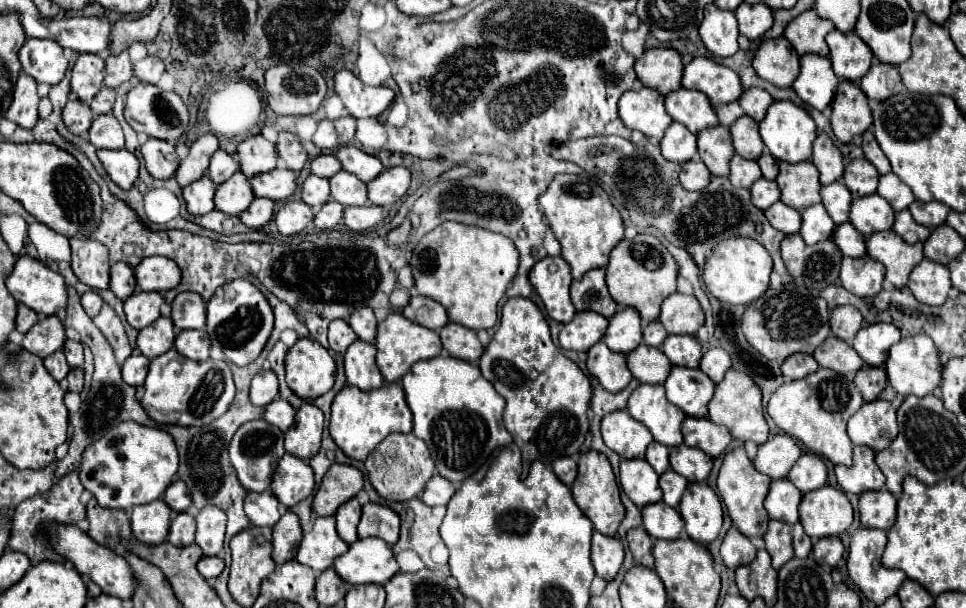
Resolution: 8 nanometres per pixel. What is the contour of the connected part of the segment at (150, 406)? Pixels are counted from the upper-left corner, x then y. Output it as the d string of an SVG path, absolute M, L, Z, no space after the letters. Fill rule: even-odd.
M176 349L152 359L144 389L146 393L142 397L142 407L156 423L184 427L202 427L222 417L236 395L232 371L226 361L190 361Z

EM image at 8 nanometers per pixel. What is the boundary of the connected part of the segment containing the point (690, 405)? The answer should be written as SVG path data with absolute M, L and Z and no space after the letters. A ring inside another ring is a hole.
M672 367L666 383L666 397L686 416L706 417L708 403L714 395L714 383L700 369Z

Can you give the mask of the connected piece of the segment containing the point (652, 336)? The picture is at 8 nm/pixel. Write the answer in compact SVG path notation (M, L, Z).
M650 321L646 327L644 327L644 343L652 345L652 347L660 347L662 341L666 339L666 329L660 321Z

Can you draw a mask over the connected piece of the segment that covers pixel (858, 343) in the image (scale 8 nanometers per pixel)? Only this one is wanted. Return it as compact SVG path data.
M874 323L862 327L854 339L854 349L870 367L882 367L888 359L888 349L902 339L900 329L890 323Z

